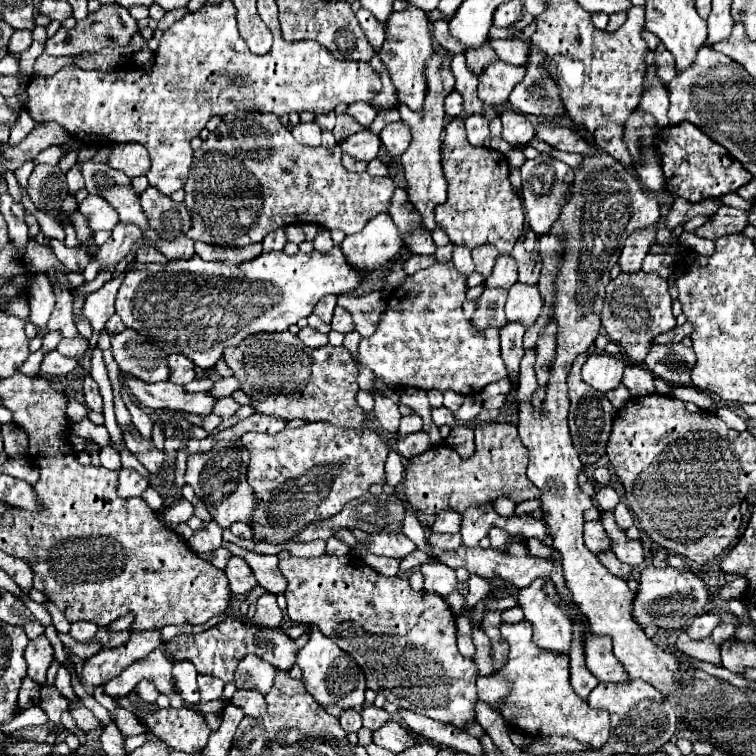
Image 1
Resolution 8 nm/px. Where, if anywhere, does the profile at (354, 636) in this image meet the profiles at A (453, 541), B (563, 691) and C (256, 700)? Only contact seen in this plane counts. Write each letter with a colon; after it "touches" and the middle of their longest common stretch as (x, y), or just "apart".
A: apart
B: touches (476, 688)
C: apart

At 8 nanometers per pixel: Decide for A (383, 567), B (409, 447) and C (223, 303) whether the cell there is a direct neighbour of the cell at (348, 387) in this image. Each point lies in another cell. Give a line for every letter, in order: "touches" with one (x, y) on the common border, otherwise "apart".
A: apart
B: apart
C: touches (250, 335)

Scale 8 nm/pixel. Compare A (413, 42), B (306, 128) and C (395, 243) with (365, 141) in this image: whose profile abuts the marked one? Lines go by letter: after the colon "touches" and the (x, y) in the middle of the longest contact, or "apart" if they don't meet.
A: apart
B: apart
C: apart

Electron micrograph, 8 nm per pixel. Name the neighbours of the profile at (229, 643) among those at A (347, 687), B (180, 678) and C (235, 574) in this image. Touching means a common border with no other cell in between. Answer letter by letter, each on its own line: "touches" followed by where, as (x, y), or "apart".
A: touches (296, 656)
B: touches (191, 663)
C: apart

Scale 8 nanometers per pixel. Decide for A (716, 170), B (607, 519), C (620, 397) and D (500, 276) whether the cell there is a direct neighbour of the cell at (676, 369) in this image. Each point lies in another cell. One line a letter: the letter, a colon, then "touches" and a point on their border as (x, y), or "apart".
A: apart
B: apart
C: apart
D: apart

